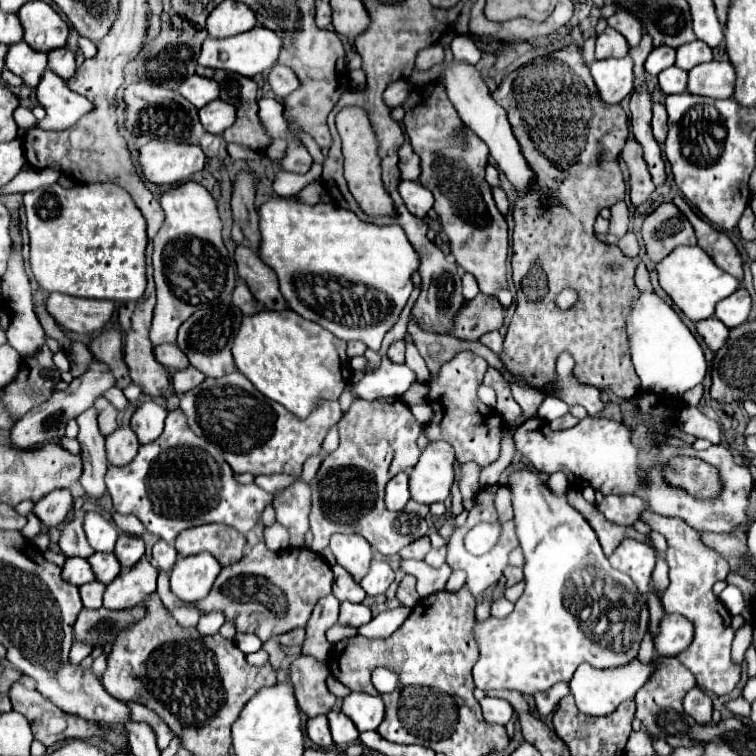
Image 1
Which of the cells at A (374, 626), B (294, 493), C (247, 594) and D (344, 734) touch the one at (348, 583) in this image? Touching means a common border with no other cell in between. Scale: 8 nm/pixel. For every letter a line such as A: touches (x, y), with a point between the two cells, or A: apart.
A: apart
B: apart
C: touches (333, 575)
D: apart

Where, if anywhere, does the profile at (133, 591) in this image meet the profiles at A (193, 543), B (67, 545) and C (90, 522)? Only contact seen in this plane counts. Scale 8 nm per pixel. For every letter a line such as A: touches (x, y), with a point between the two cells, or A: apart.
A: apart
B: apart
C: apart

